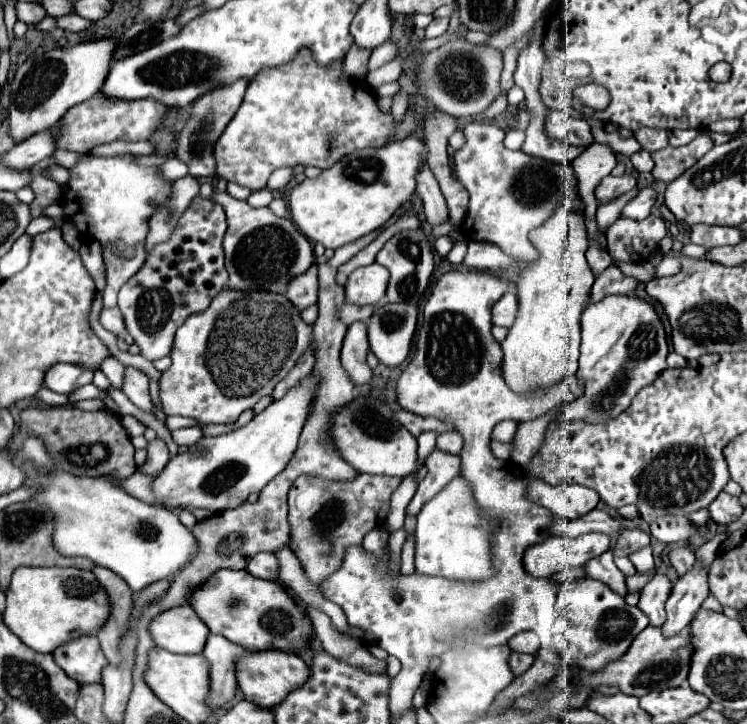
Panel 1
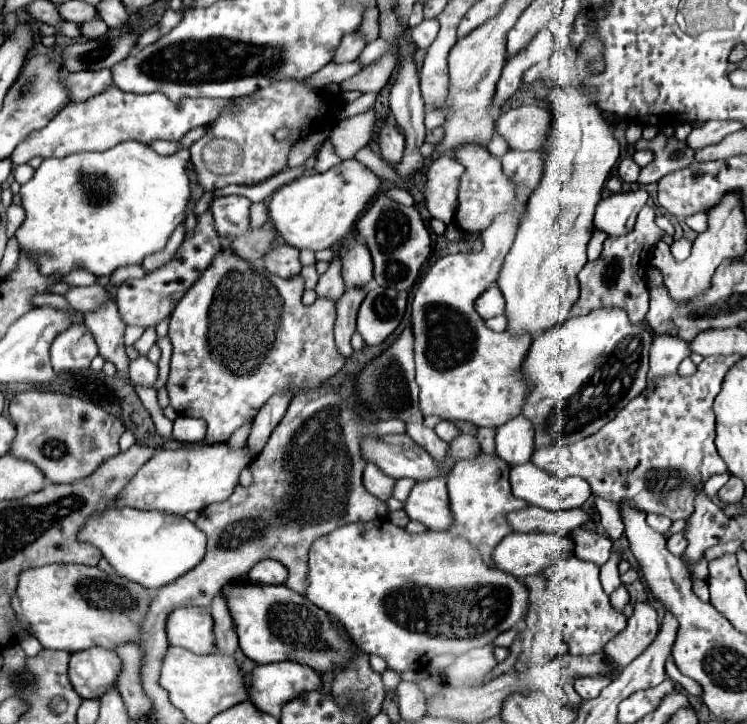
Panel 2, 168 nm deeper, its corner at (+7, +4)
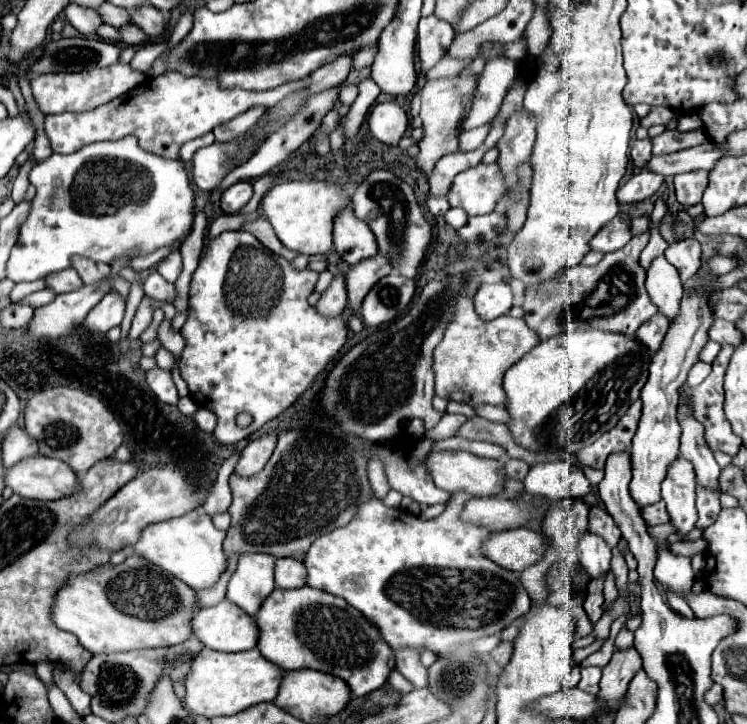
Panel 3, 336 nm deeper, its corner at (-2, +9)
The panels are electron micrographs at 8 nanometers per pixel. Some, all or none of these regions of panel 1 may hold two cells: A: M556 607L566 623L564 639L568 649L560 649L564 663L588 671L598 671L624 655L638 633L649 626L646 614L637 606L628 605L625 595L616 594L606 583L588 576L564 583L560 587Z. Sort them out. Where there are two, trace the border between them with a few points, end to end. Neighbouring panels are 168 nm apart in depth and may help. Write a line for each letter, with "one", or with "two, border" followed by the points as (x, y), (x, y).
A: one

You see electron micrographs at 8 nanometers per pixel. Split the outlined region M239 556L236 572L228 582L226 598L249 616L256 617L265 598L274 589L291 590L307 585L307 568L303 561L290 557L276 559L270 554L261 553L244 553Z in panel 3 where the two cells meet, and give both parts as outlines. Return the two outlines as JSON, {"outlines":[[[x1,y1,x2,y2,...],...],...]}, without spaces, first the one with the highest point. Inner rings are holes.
{"outlines":[[[239,554,238,567,227,586,226,598,256,617,265,598,277,589,275,583,276,558,270,554]],[[295,558,276,559,274,574,277,589,291,590,307,585,306,565]]]}

